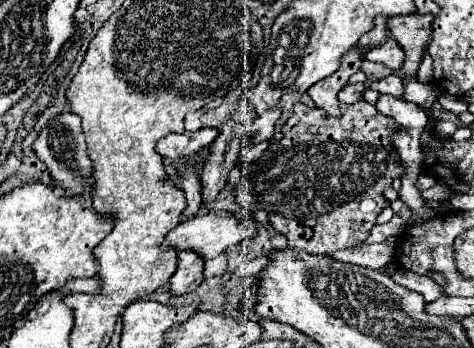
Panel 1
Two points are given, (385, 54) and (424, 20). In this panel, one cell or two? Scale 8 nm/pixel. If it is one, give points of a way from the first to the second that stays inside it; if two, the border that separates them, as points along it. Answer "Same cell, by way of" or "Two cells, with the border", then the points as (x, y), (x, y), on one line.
Two cells, with the border (390, 36), (399, 44), (399, 47), (403, 49), (403, 51), (405, 52), (405, 60), (400, 71)

